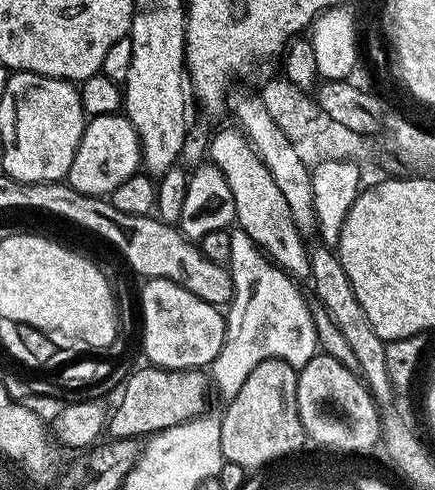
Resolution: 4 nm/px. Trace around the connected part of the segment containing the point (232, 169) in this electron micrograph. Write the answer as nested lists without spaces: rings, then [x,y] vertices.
[[[221,130],[212,136],[207,155],[227,177],[227,185],[231,185],[231,197],[235,197],[237,210],[236,226],[247,232],[286,275],[308,276],[310,269],[307,247],[305,251],[304,245],[301,244],[302,232],[298,231],[295,221],[291,221],[287,197],[283,197],[279,185],[275,185],[267,165],[257,154],[244,131],[219,131]]]

